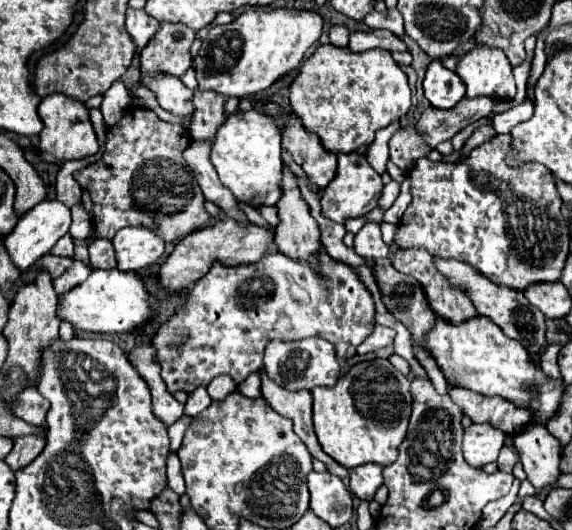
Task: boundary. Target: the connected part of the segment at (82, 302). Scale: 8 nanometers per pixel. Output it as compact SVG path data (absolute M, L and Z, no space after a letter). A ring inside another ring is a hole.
M93 270L85 282L59 296L59 318L69 322L75 330L81 332L97 332L97 334L121 334L131 332L143 326L157 308L157 300L153 300L143 280L133 272L113 270Z

